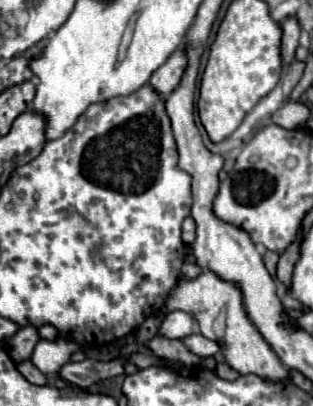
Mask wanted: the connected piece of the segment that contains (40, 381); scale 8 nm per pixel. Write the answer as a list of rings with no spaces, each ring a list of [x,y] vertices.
[[[23,360],[23,362],[19,362],[19,364],[17,364],[17,370],[19,370],[19,374],[21,374],[25,380],[29,380],[31,384],[37,384],[37,386],[47,384],[47,376],[41,374],[41,372],[33,366],[31,360]]]

